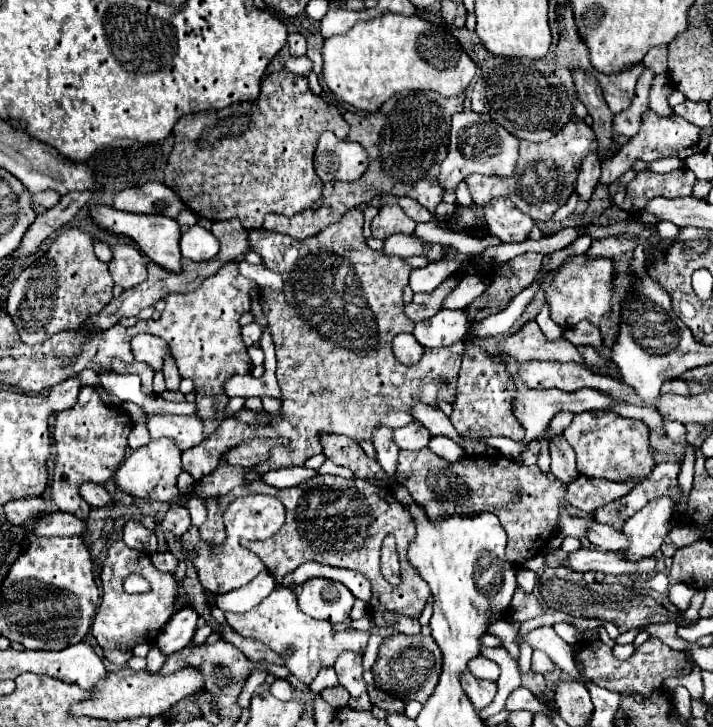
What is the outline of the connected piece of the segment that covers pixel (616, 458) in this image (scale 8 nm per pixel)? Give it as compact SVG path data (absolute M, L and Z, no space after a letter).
M588 412L588 414L576 414L570 426L564 430L564 438L568 444L574 448L578 456L578 472L584 476L592 478L604 478L612 482L628 482L638 478L644 480L652 468L654 468L654 458L650 454L650 444L648 444L648 428L640 420L630 420L630 418L620 418L614 412Z

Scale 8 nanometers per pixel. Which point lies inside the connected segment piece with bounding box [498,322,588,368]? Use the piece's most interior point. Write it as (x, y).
(529, 344)

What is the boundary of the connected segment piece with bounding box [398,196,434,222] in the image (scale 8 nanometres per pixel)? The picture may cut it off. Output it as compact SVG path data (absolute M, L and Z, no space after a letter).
M408 196L400 198L398 204L400 204L400 208L402 208L414 222L430 222L430 220L434 218L422 204L418 204L416 200L412 200L412 198L408 198Z

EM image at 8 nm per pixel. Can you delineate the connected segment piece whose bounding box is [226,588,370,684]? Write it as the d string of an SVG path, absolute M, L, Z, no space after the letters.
M274 588L274 592L264 598L256 608L252 608L246 614L234 614L234 612L226 612L226 622L240 634L246 638L256 638L260 642L264 642L270 650L282 654L284 650L292 648L292 654L286 660L286 666L290 668L290 672L302 682L302 684L310 684L318 670L322 666L332 666L336 656L346 652L346 650L354 650L354 652L364 652L366 642L368 642L368 632L364 630L342 630L342 632L332 632L332 624L324 622L324 620L314 620L310 616L306 616L296 602L296 596L290 588Z

